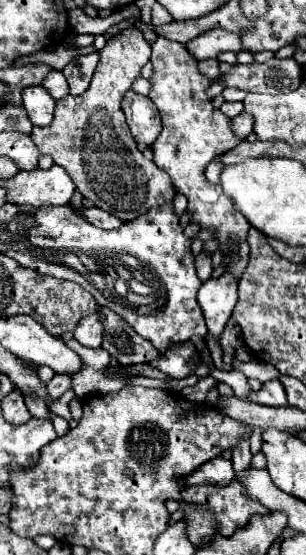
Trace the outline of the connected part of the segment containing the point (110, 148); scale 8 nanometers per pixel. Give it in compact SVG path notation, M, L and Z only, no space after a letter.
M134 26L126 28L124 32L120 32L112 40L108 40L106 48L100 52L100 62L96 66L96 74L92 76L88 90L80 96L66 96L66 98L58 100L52 124L46 128L34 128L30 134L34 144L38 146L38 150L42 154L52 156L54 162L70 174L78 192L84 198L90 198L98 208L102 208L126 222L138 218L140 214L146 214L146 210L150 210L154 206L170 204L176 194L170 176L164 170L156 168L152 160L146 160L144 154L136 148L136 142L128 130L128 124L124 120L124 112L120 106L124 94L132 88L134 80L140 76L142 66L148 60L150 60L150 44L144 40L142 32Z

